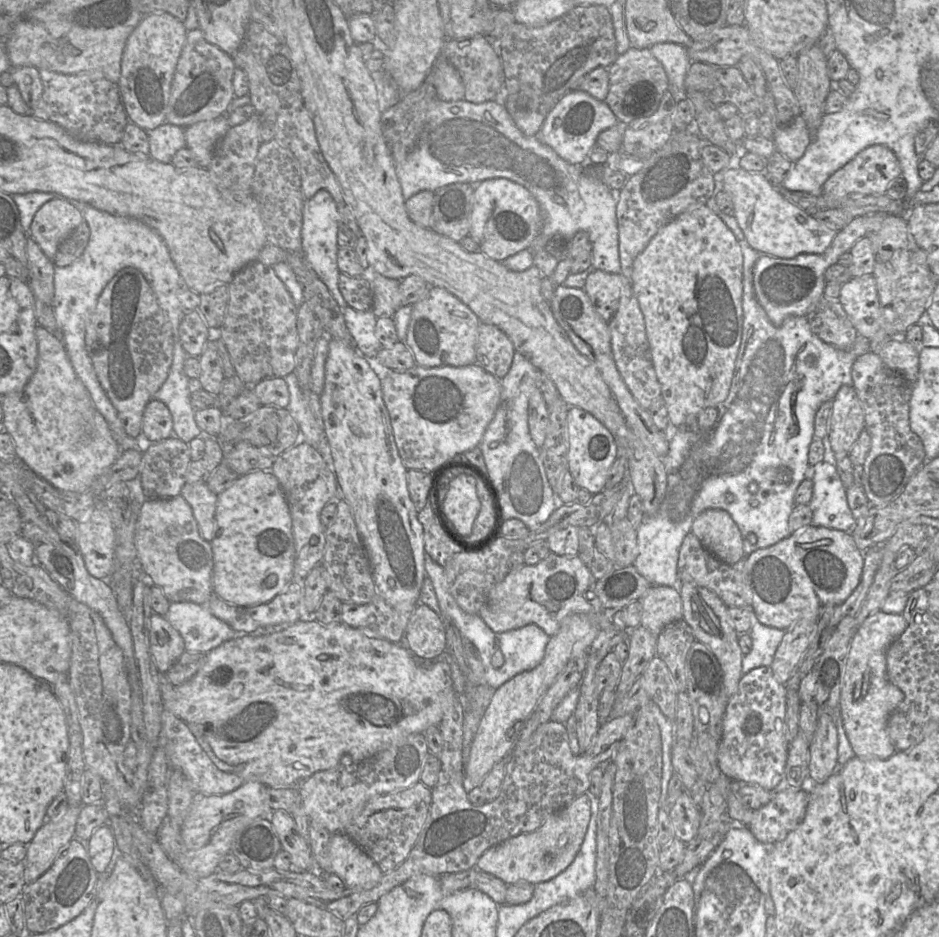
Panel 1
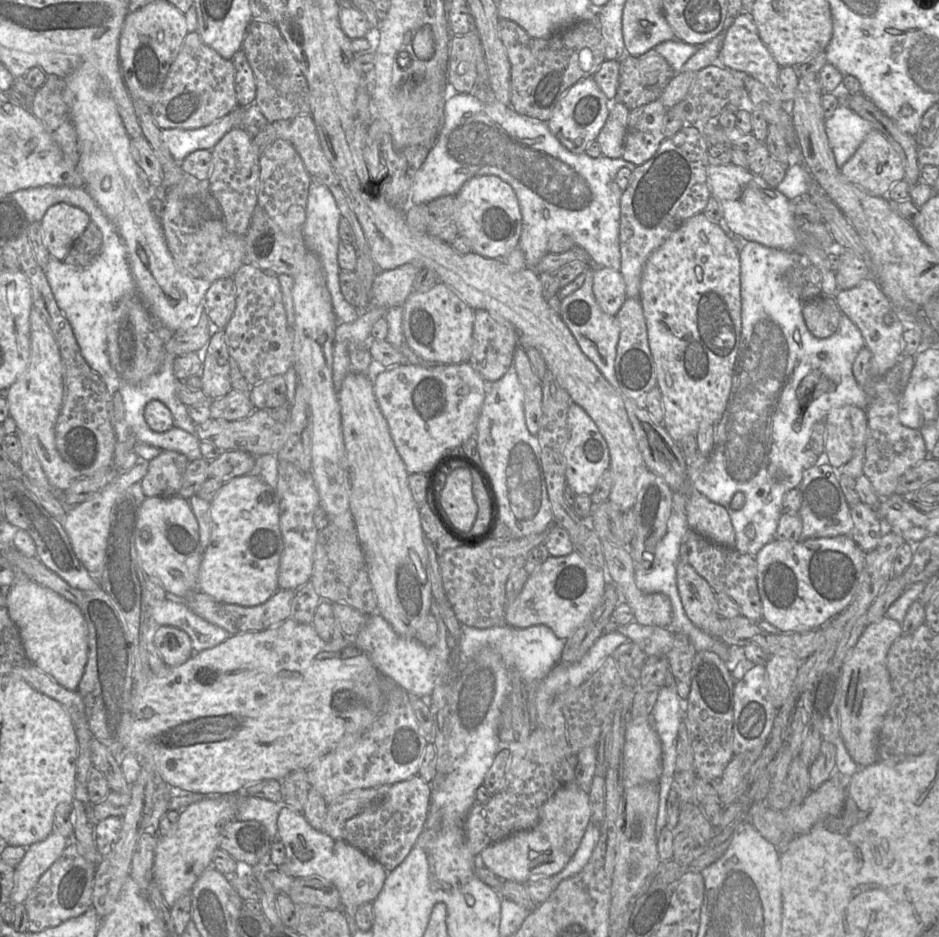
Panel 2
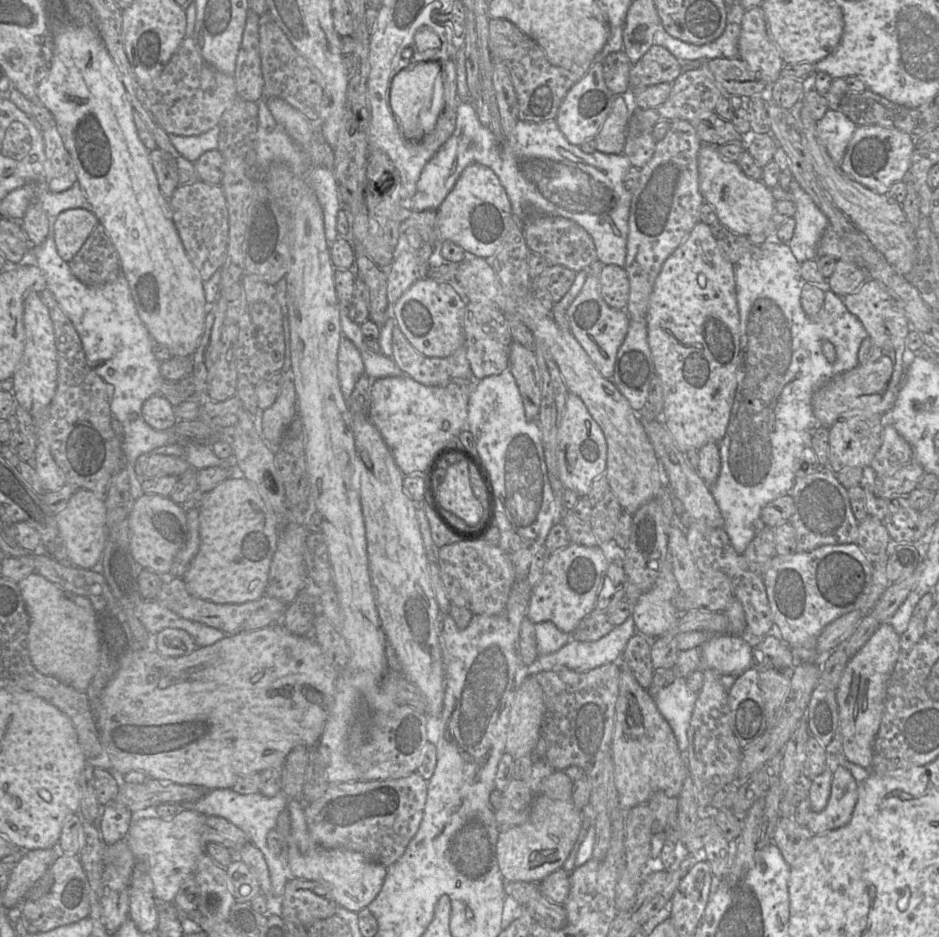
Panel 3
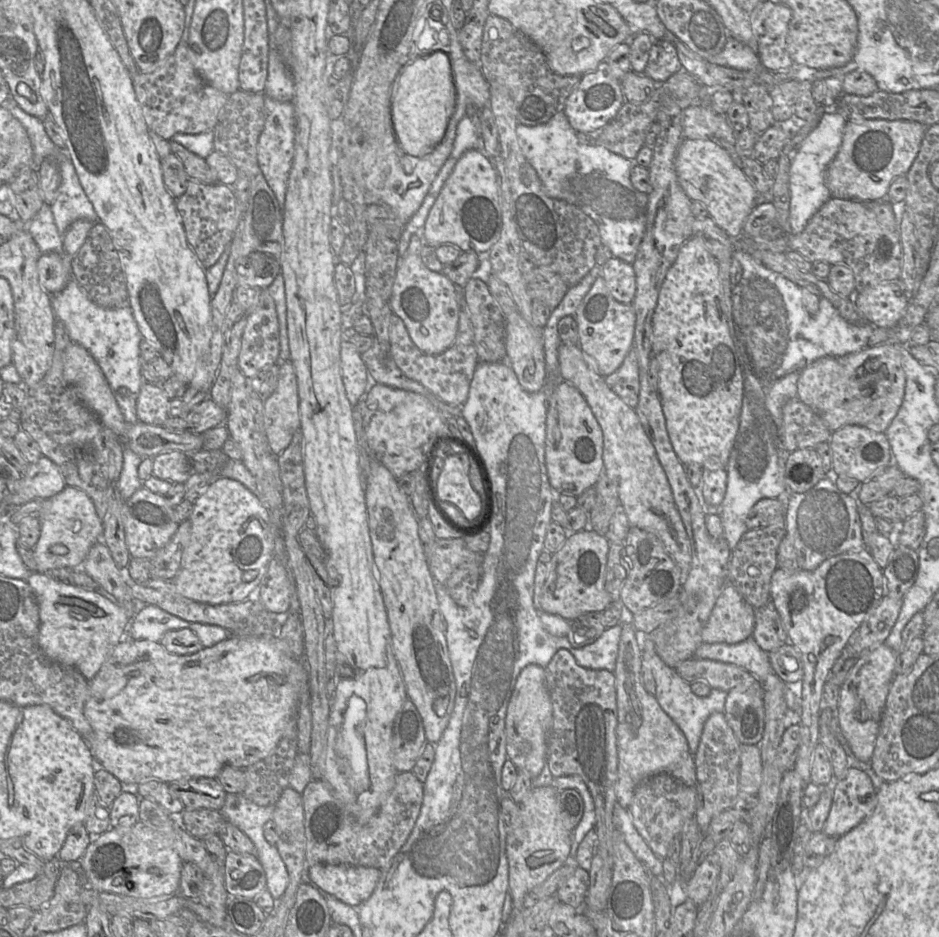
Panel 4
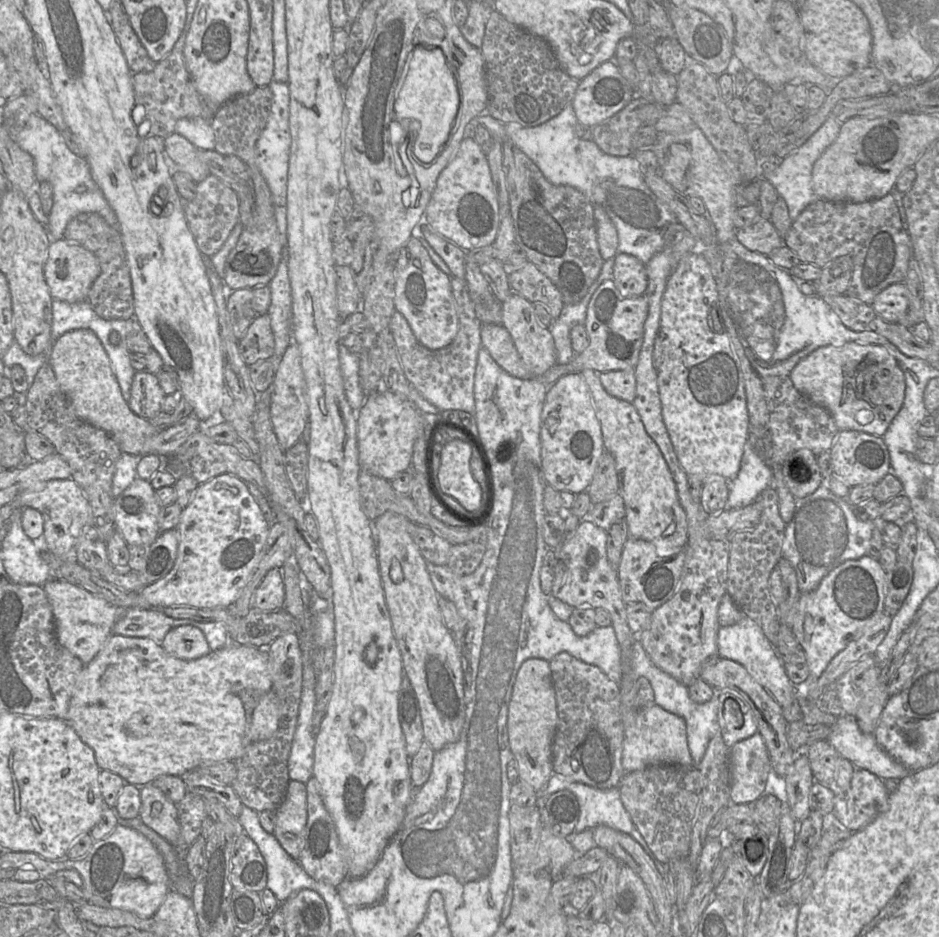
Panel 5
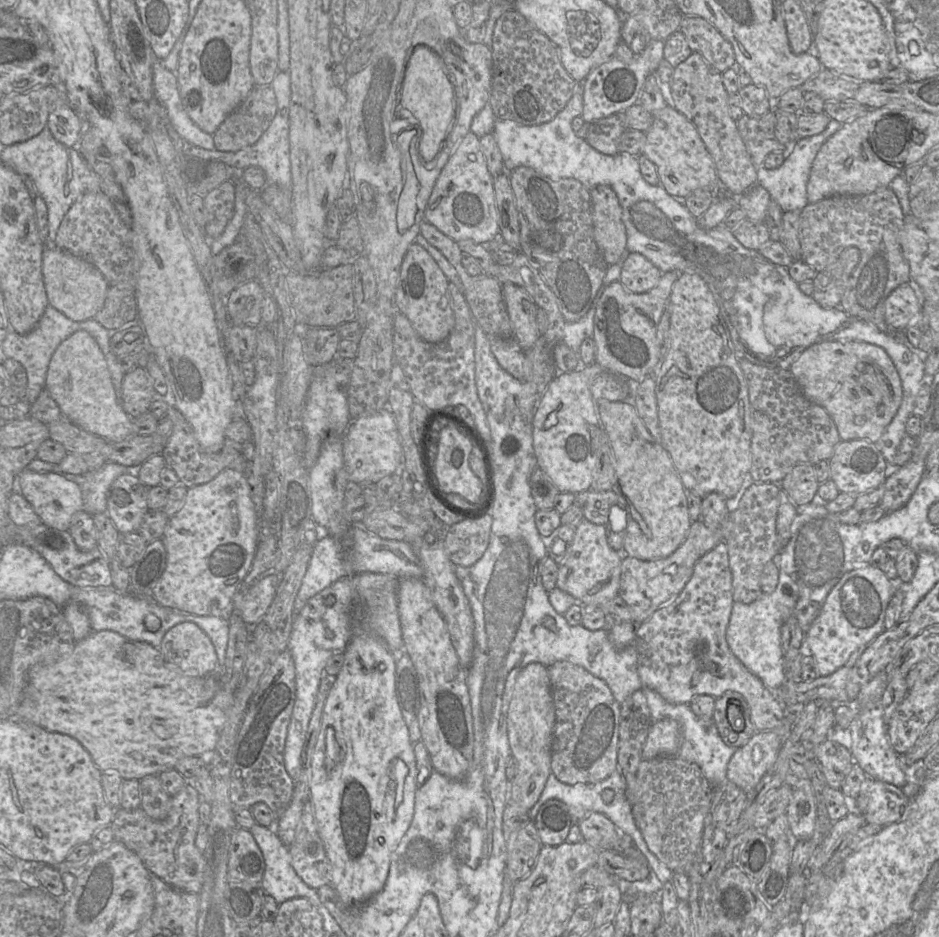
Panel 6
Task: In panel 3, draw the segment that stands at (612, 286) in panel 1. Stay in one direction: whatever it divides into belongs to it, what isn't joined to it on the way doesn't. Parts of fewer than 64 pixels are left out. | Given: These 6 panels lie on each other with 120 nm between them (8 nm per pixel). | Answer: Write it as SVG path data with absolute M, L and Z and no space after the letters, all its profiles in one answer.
M604 265L599 278L599 290L609 307L626 310L629 287L628 275L623 267Z

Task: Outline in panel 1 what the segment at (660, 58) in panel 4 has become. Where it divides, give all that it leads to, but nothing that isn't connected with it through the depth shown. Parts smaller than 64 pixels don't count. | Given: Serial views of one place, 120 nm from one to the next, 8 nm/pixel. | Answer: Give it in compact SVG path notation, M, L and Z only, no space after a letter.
M630 47L608 67L608 75L609 89L604 102L618 120L617 123L624 125L635 119L651 116L669 87L668 77L662 64L649 48Z

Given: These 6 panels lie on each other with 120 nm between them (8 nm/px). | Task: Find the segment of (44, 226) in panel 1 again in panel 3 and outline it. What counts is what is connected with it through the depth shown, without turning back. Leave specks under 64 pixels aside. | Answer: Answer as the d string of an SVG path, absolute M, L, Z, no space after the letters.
M85 208L67 209L51 221L57 252L67 263L99 222L95 214Z

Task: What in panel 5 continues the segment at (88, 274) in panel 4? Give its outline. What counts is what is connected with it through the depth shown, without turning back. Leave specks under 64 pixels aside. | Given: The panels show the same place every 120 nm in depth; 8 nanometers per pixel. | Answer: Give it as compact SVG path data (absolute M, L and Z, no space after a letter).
M126 254L109 262L100 262L100 274L93 282L87 300L102 319L128 320L134 317L130 269Z

